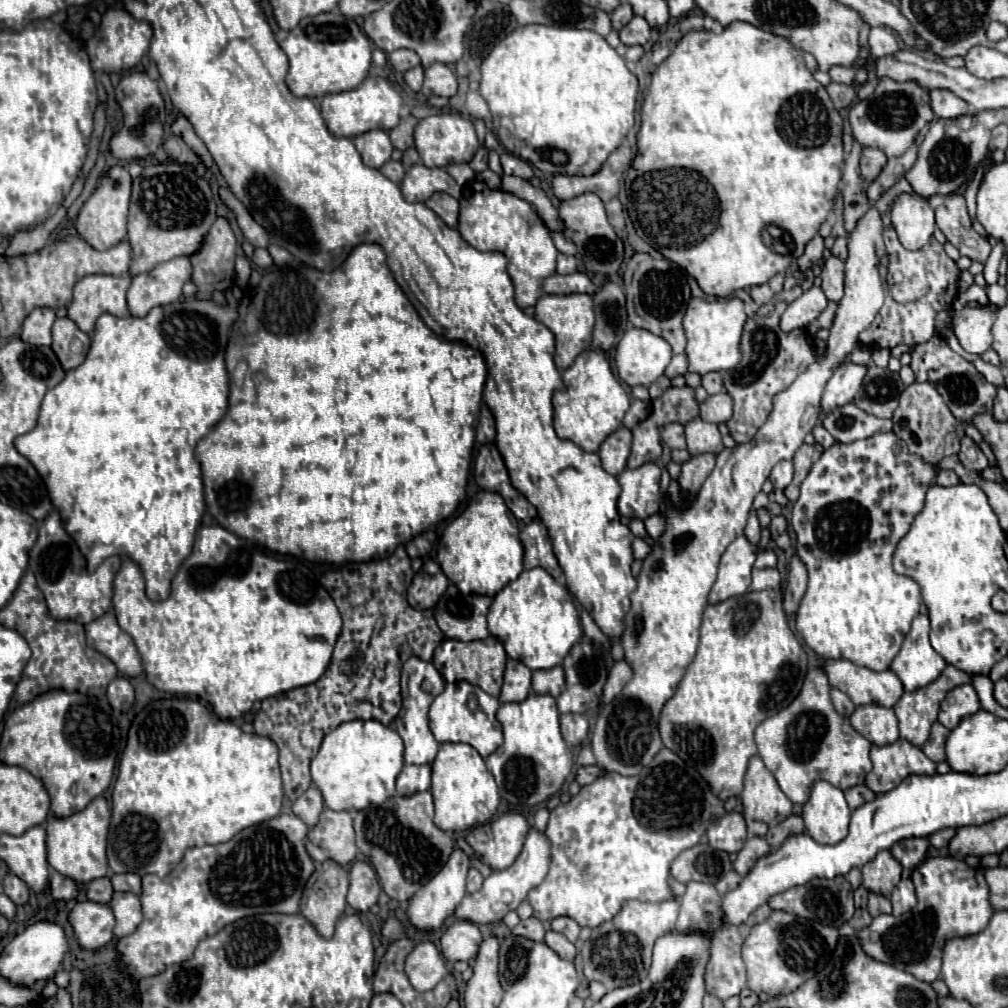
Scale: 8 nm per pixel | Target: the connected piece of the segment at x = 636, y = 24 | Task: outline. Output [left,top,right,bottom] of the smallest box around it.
[620,17,652,45]

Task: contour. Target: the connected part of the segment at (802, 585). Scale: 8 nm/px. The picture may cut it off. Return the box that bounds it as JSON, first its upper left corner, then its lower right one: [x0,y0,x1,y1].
[784,557,806,615]

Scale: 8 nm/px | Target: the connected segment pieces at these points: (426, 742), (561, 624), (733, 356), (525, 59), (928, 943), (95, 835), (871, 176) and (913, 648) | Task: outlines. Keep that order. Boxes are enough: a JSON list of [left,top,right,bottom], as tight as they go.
[[394,657,444,765],[488,567,582,671],[684,299,746,373],[480,25,638,175],[856,855,994,983],[46,797,110,885],[860,147,886,183],[890,615,946,693]]

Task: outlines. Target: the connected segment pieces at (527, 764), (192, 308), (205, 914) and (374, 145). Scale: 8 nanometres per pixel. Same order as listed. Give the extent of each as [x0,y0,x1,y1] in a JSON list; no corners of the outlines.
[[486,693,572,805],[14,289,240,601],[118,815,314,979],[354,129,392,169]]

